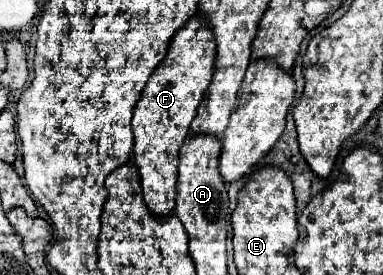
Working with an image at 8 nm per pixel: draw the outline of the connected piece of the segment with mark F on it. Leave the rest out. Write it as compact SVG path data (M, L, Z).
M192 16L188 24L178 30L168 46L166 58L152 72L142 98L134 108L132 132L134 132L134 164L140 174L144 202L152 216L172 216L176 212L176 174L178 154L184 138L190 132L190 122L202 102L202 96L212 80L216 56L216 42L208 26L200 16Z

